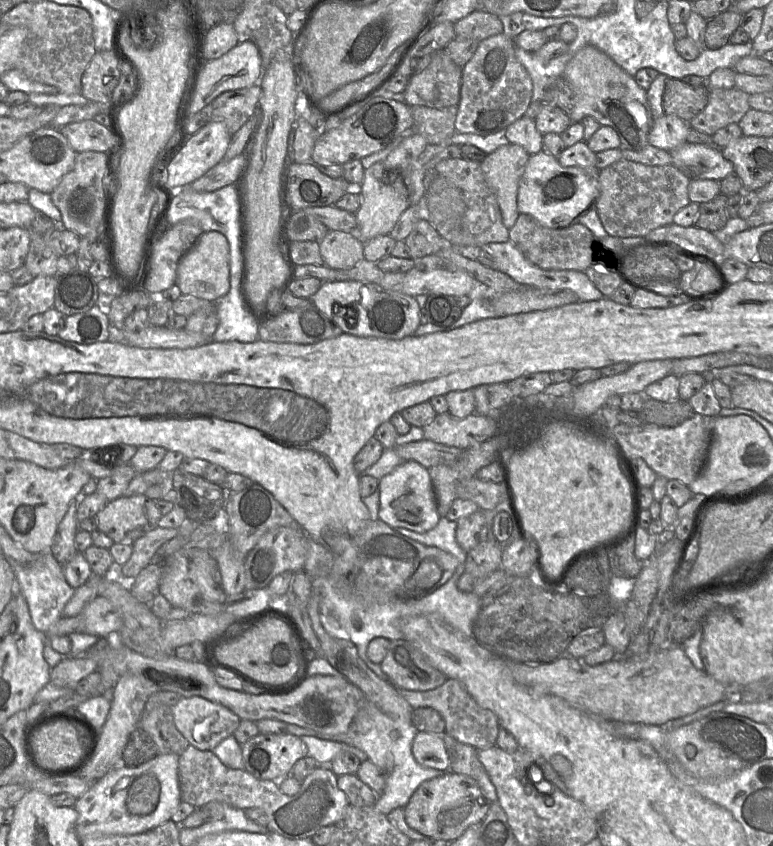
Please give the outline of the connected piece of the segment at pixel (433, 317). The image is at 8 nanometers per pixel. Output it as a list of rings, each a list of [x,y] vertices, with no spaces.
[[[433,294],[427,297],[421,310],[421,324],[434,324],[436,326],[450,326],[462,315],[461,308],[455,296]]]

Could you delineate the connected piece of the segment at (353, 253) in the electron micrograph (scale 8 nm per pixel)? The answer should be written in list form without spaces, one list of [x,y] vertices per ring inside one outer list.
[[[329,230],[319,243],[324,265],[335,269],[349,269],[364,259],[363,242],[357,233]]]

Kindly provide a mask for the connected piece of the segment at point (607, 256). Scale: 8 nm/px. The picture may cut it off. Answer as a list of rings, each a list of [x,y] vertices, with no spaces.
[[[519,214],[512,228],[509,229],[509,241],[535,266],[545,270],[576,270],[584,272],[595,263],[614,267],[613,259],[617,253],[595,242],[594,234],[584,225],[575,223],[565,228],[548,228],[541,225],[528,214]]]

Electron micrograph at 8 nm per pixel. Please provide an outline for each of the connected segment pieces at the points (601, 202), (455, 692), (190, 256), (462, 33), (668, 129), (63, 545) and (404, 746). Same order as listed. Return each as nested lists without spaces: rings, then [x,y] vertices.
[[[621,159],[599,171],[599,194],[594,208],[606,232],[615,237],[645,237],[650,231],[669,226],[674,215],[691,201],[688,187],[691,179],[672,164],[651,166]]]
[[[447,679],[441,686],[428,691],[398,689],[401,696],[413,708],[430,707],[437,710],[445,721],[445,734],[476,749],[495,746],[500,724],[497,716],[481,707],[458,680]]]
[[[217,231],[203,232],[194,245],[181,257],[176,269],[176,283],[182,294],[215,302],[230,289],[229,244]]]
[[[475,10],[454,24],[455,38],[481,41],[503,33],[503,24],[498,16]]]
[[[665,114],[655,118],[648,135],[651,146],[672,151],[687,142],[690,125],[677,116]]]
[[[80,497],[70,503],[65,516],[58,525],[55,537],[50,546],[50,551],[61,566],[67,564],[77,553],[75,535],[79,530],[77,521],[79,502]]]
[[[366,698],[354,719],[351,730],[345,734],[333,736],[329,740],[343,742],[361,749],[368,755],[368,759],[385,773],[385,788],[377,796],[373,806],[380,813],[388,815],[398,807],[405,807],[423,782],[452,772],[427,768],[415,760],[412,742],[417,733],[418,730],[412,722],[393,720]]]

